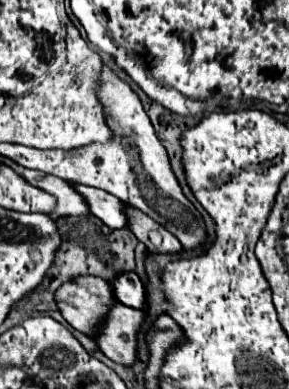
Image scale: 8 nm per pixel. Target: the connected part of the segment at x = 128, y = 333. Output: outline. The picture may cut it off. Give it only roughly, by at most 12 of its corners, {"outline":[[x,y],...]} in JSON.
{"outline":[[116,303],[96,343],[124,367],[138,355],[146,313]]}

